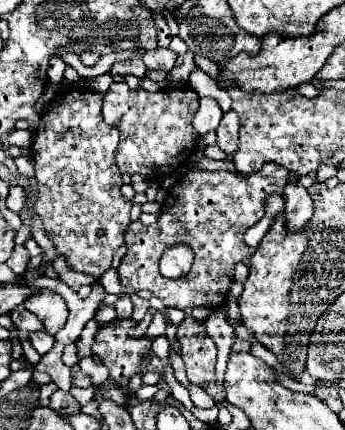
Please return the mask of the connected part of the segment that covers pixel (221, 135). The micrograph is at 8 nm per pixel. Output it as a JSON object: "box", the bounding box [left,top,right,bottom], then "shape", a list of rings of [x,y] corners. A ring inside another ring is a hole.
{"box":[217,111,239,159],"shape":[[[229,111],[223,115],[221,125],[217,127],[217,145],[227,153],[229,159],[235,155],[239,147],[237,139],[239,139],[239,117],[235,111]]]}

